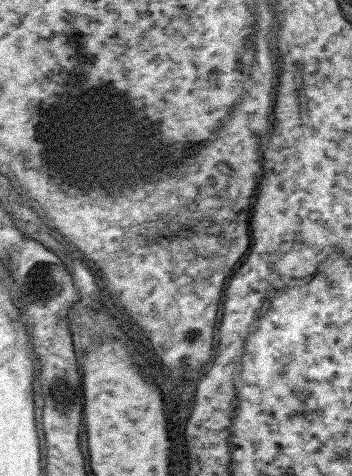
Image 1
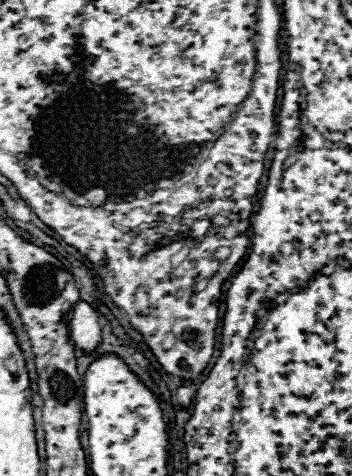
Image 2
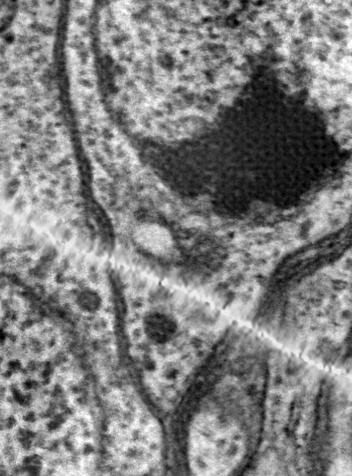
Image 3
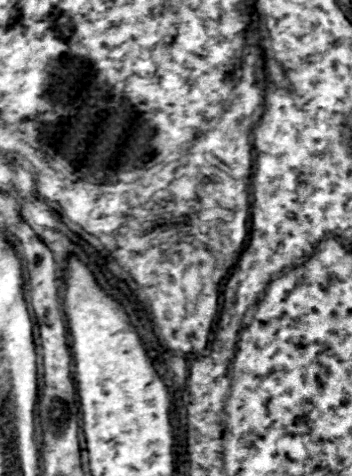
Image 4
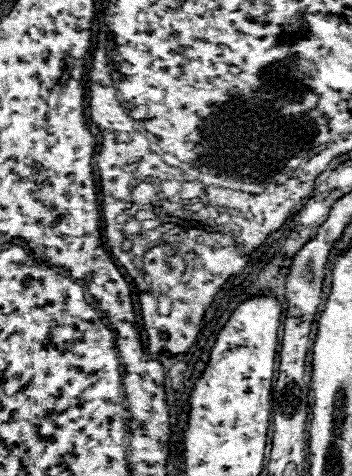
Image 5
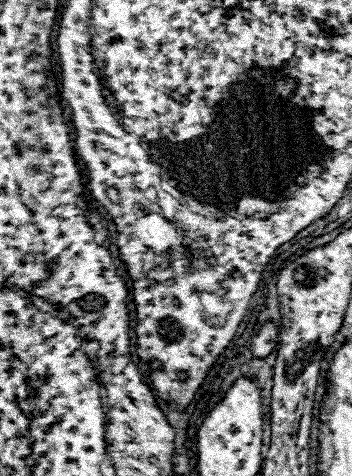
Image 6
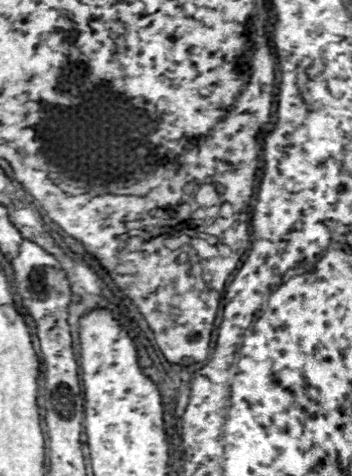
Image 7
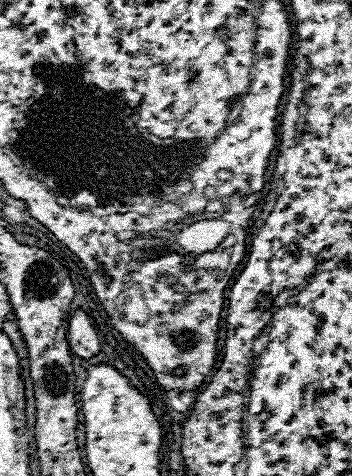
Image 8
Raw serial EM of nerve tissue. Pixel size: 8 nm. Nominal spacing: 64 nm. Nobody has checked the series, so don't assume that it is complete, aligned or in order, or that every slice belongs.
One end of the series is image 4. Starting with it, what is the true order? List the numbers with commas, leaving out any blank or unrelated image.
4, 5, 7, 1, 2, 8, 6, 3

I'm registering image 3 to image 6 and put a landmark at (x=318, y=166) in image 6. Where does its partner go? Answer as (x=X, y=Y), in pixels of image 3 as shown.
(x=332, y=171)

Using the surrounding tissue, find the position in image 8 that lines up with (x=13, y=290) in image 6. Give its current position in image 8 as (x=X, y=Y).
(x=330, y=273)

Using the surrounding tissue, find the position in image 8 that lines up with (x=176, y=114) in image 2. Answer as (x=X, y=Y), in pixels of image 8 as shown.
(x=166, y=117)

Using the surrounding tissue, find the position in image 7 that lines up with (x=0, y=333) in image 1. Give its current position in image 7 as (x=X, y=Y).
(x=0, y=336)

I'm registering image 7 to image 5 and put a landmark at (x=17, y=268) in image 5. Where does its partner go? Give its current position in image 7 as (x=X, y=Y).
(x=330, y=266)

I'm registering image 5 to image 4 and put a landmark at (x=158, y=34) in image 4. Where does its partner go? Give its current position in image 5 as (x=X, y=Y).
(x=193, y=41)

